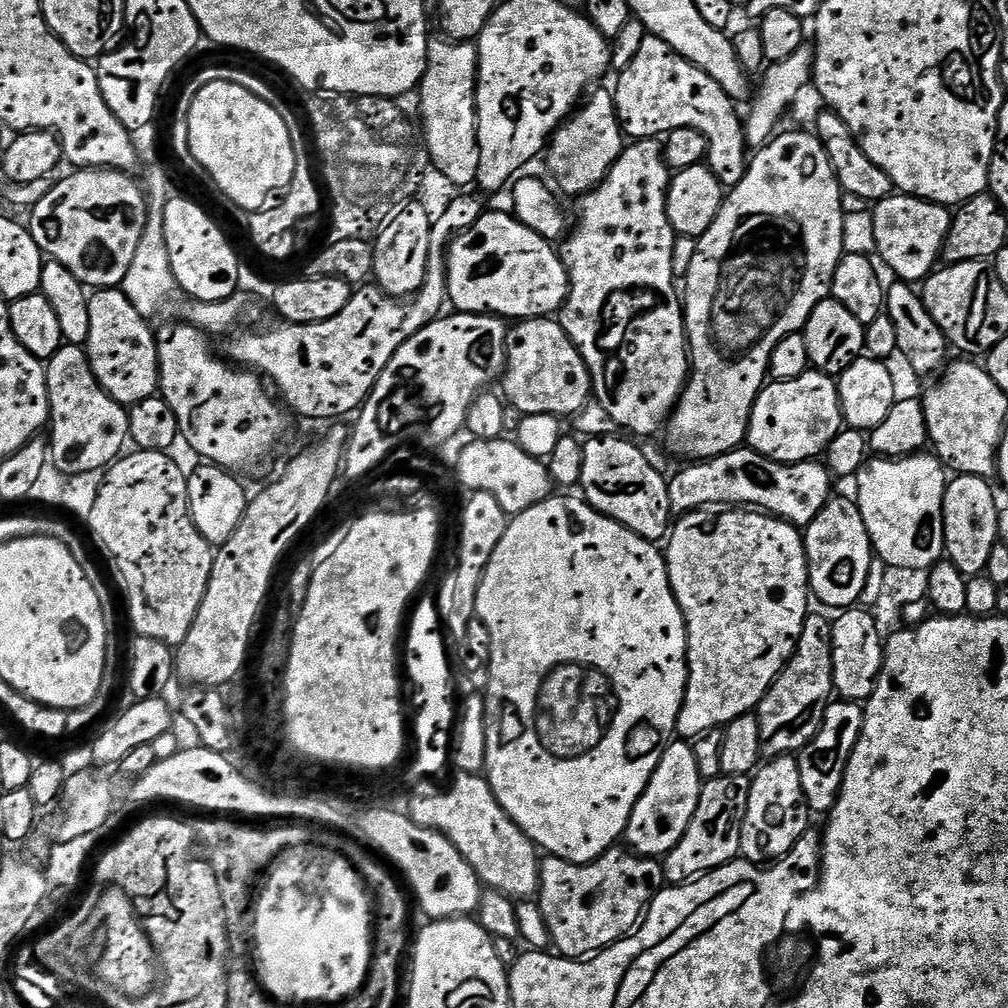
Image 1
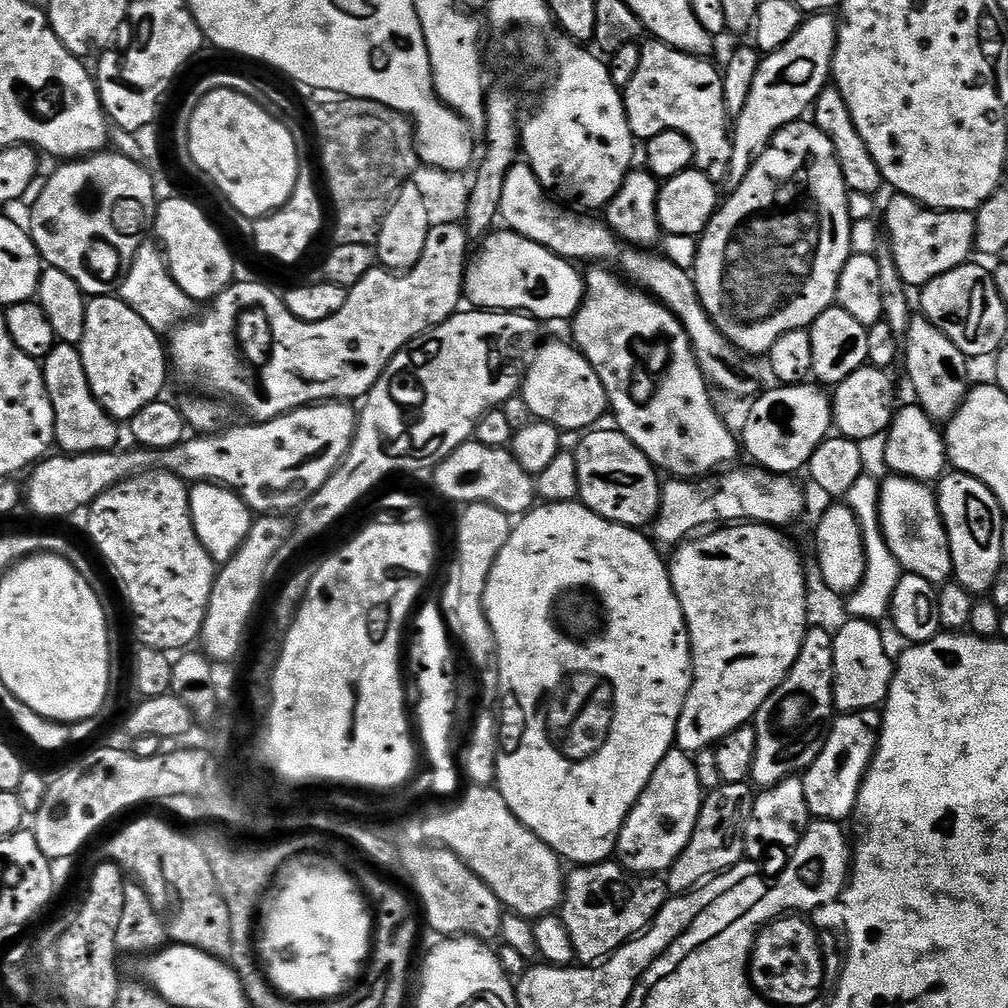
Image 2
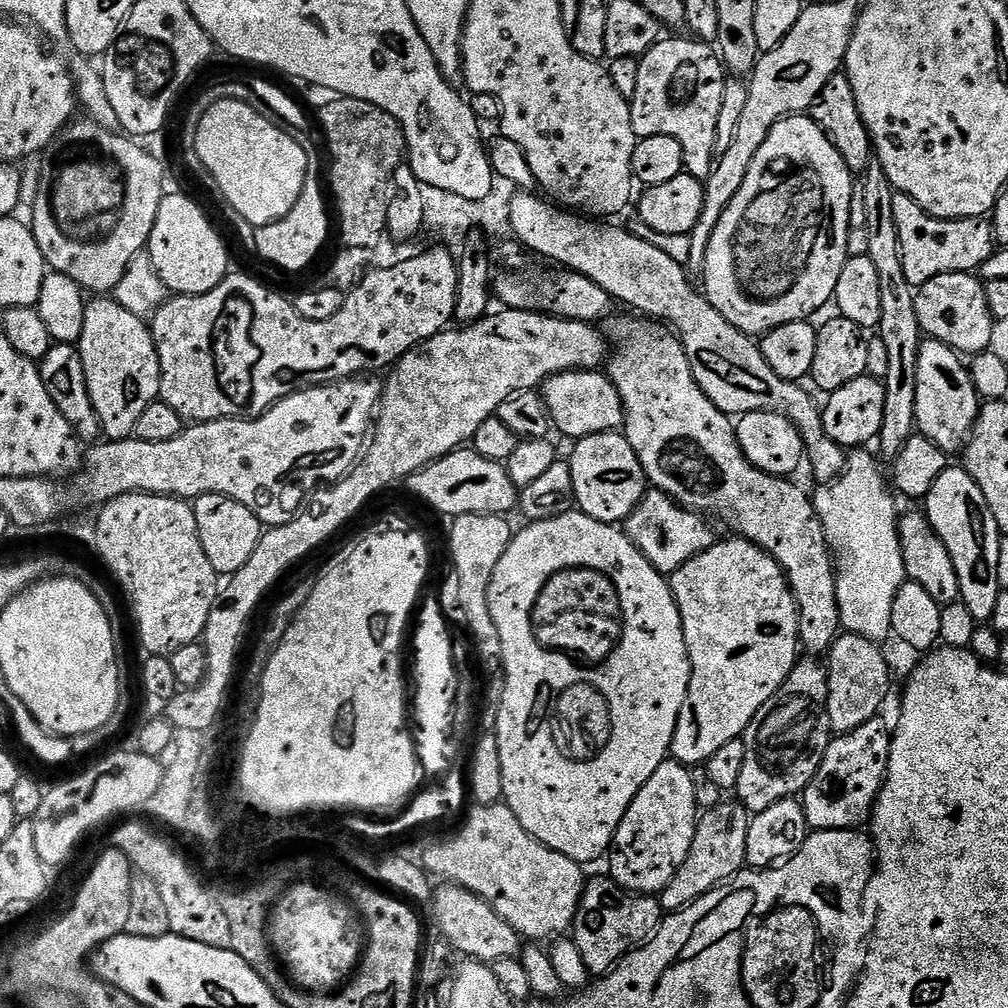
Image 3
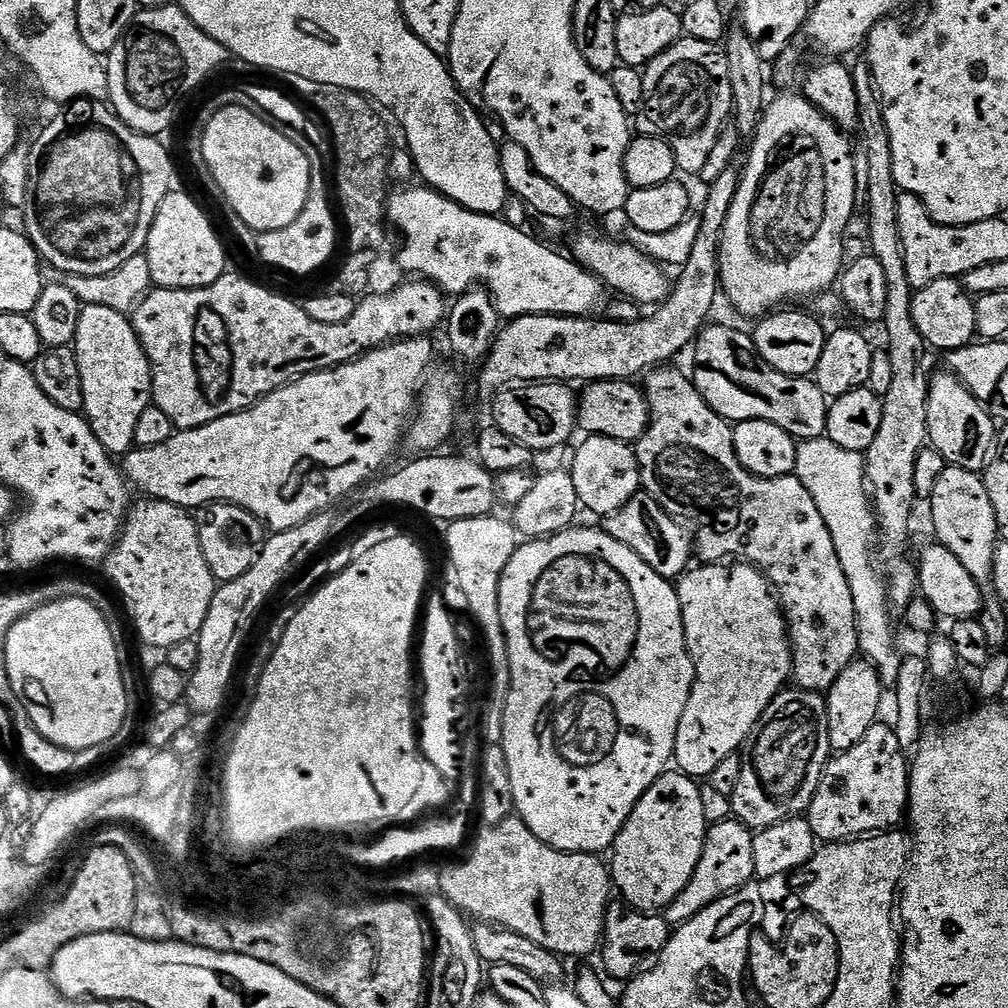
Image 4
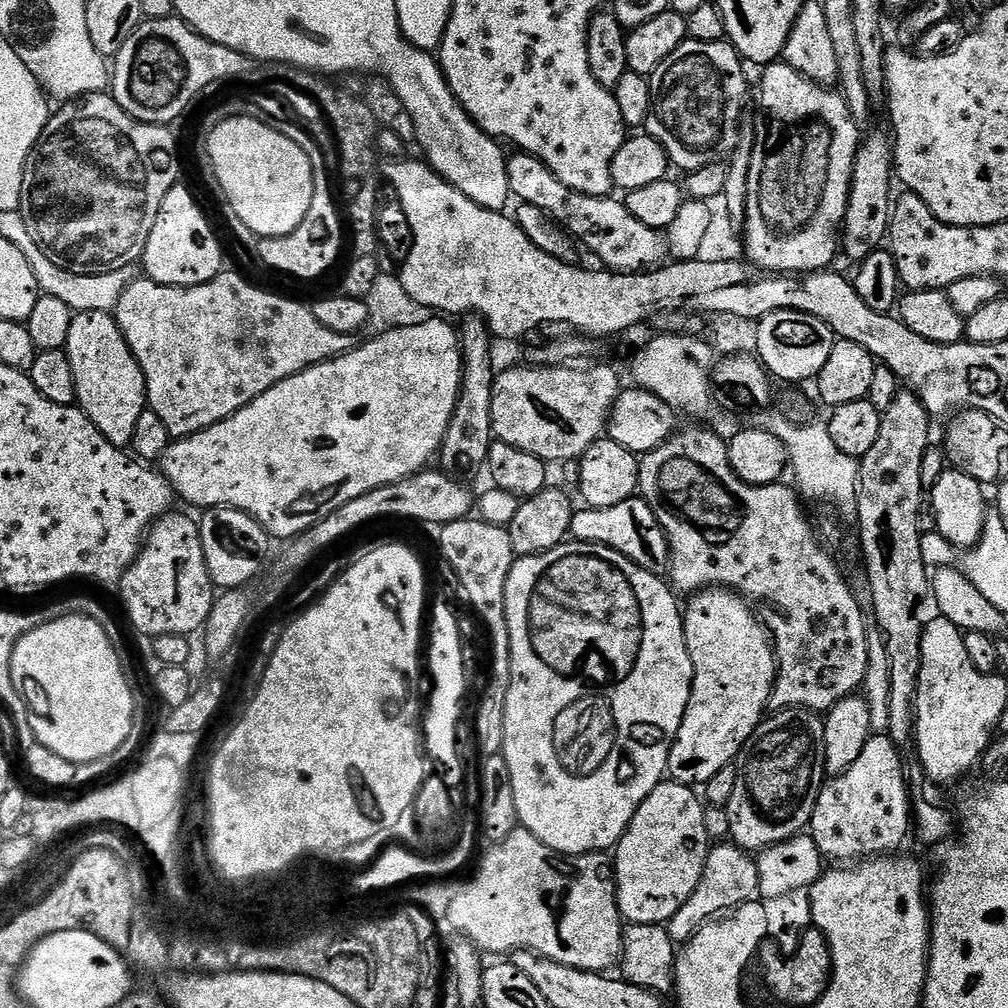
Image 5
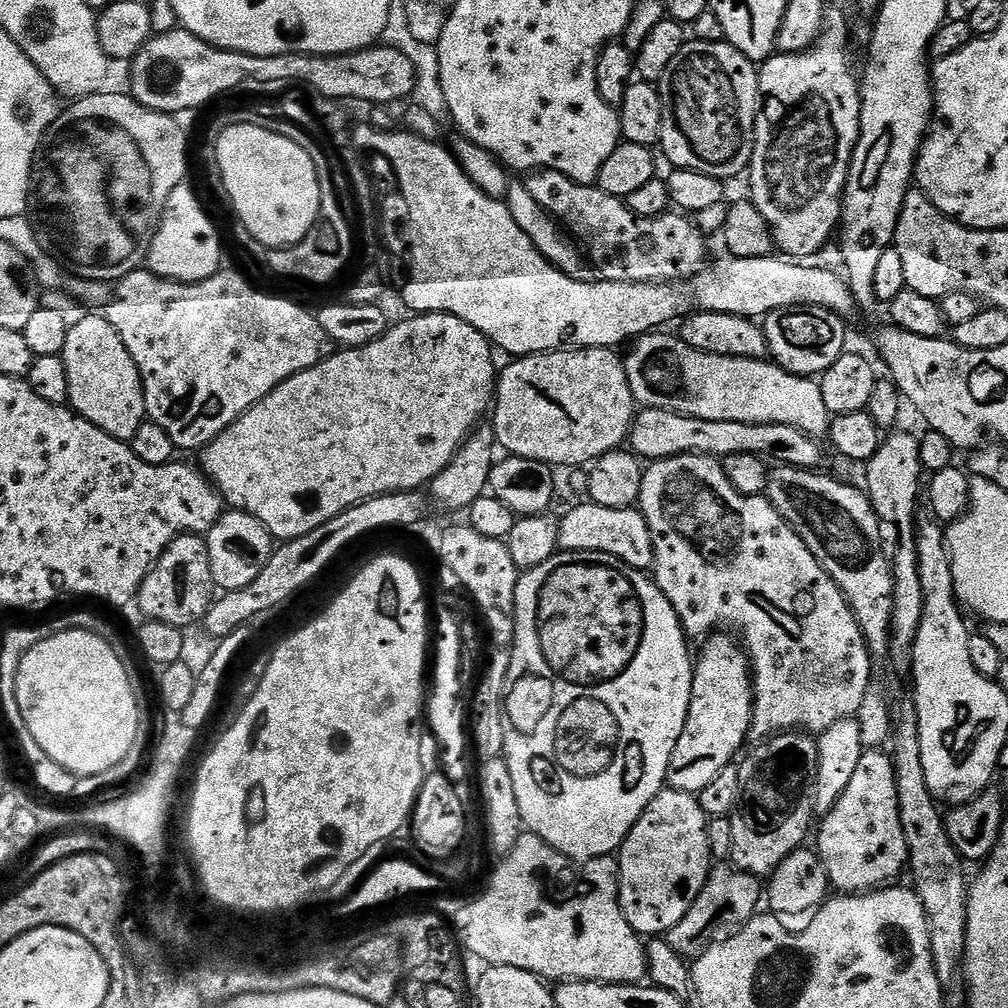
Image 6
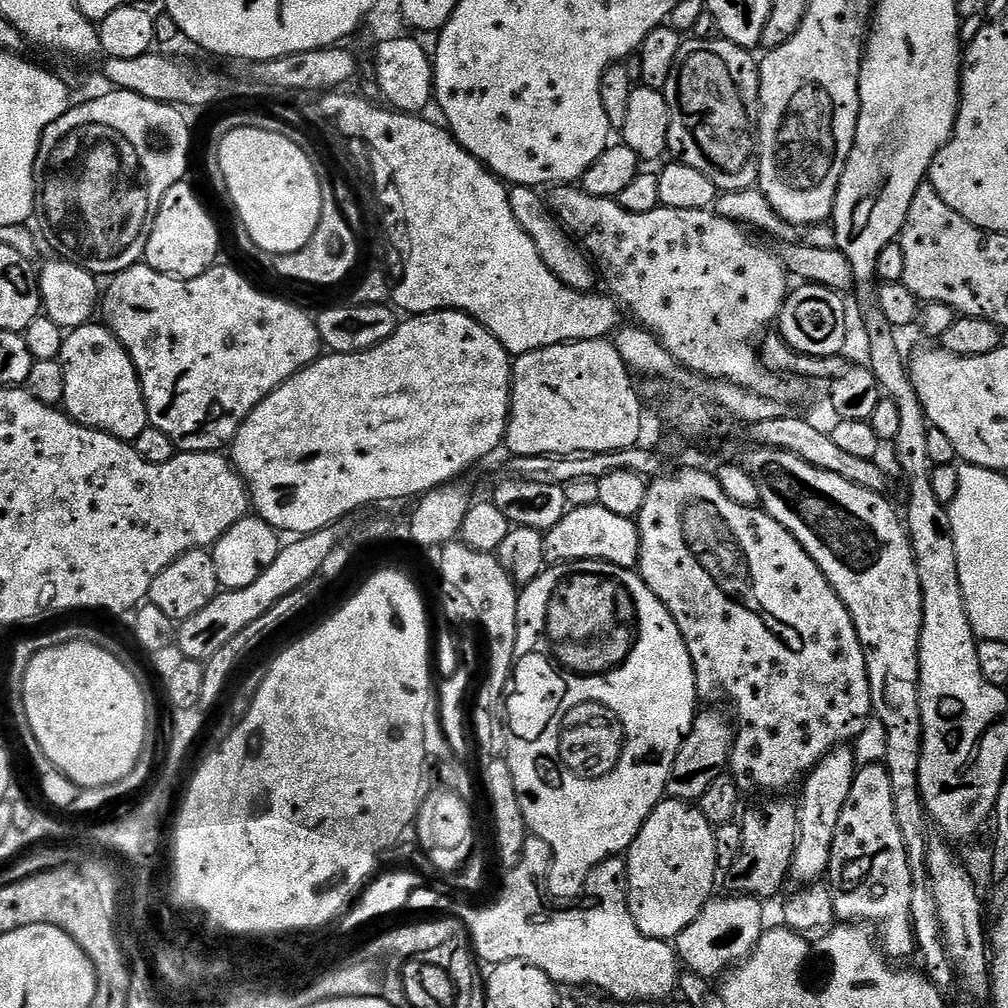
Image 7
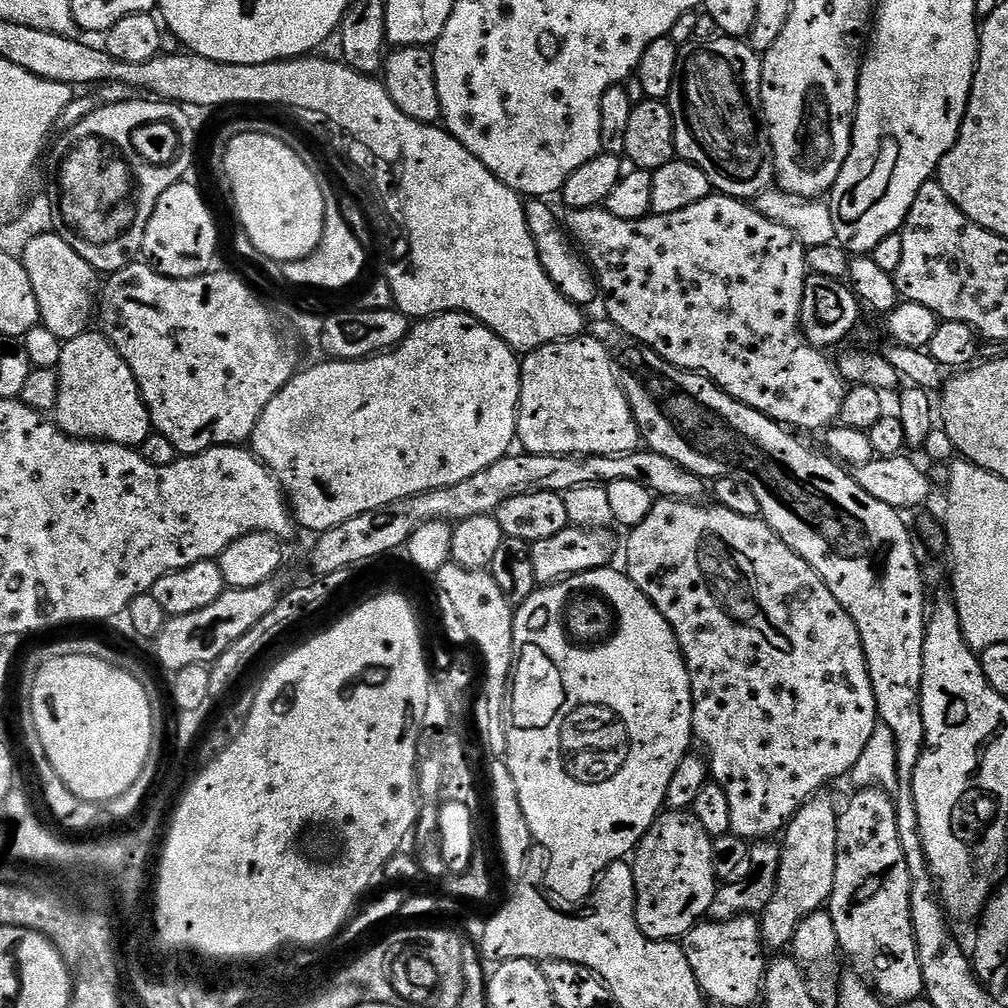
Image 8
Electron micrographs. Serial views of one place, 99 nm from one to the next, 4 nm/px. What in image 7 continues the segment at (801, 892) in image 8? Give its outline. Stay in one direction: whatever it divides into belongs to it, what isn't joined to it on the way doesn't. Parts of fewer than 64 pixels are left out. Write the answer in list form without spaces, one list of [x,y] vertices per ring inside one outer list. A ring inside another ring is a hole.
[[[837,746],[827,752],[804,777],[799,789],[801,792],[796,810],[796,849],[790,873],[791,879],[797,880],[797,885],[807,886],[819,881],[827,873],[834,830],[838,826],[842,806],[846,806],[850,798],[850,786],[857,771],[855,751],[848,746]]]

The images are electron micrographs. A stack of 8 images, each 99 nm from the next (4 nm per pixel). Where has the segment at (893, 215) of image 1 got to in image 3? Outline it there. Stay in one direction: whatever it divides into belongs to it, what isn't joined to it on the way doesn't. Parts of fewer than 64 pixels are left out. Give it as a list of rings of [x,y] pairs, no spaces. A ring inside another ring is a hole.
[[[896,192],[894,198],[894,222],[898,225],[898,242],[902,246],[906,282],[910,282],[913,289],[930,282],[930,278],[938,278],[938,274],[975,273],[998,248],[991,219],[971,216],[965,220],[939,220],[922,210],[914,198],[901,192]]]

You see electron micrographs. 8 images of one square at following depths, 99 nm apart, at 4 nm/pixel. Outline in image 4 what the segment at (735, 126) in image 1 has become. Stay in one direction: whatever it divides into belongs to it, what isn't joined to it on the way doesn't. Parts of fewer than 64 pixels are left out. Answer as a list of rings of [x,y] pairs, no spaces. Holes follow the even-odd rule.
[[[682,38],[670,50],[658,54],[643,69],[644,105],[634,118],[634,128],[639,135],[662,138],[674,150],[676,167],[681,173],[699,174],[702,166],[706,166],[706,158],[710,158],[710,150],[714,150],[714,142],[718,142],[718,134],[729,123],[732,111],[732,87],[730,86],[730,66],[726,62],[726,53],[720,44],[698,42]]]

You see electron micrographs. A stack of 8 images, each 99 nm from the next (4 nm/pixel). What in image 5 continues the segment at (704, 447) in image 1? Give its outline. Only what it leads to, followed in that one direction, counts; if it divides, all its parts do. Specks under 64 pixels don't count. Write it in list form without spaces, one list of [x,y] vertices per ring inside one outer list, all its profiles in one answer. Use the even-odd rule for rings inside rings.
[[[777,62],[767,65],[760,76],[760,112],[764,117],[756,124],[756,145],[752,151],[750,162],[750,178],[748,179],[748,201],[746,202],[746,218],[742,235],[744,248],[748,251],[747,263],[764,269],[769,274],[799,274],[802,272],[819,272],[827,269],[838,251],[842,240],[844,215],[848,212],[848,195],[852,189],[852,168],[856,165],[856,151],[862,143],[862,130],[854,122],[843,96],[831,87],[815,84],[810,78],[798,74],[789,64]]]

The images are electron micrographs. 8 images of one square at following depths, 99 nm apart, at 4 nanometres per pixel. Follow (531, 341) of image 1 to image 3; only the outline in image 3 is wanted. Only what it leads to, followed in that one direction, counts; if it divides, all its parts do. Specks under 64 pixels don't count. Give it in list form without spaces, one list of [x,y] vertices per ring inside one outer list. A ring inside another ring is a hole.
[[[603,371],[559,372],[544,381],[542,395],[553,427],[557,427],[559,432],[570,437],[570,440],[623,429],[624,403],[618,390]]]

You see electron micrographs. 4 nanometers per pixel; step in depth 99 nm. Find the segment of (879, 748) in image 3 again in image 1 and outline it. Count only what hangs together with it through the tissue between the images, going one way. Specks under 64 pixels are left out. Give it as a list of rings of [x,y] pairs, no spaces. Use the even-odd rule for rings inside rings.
[[[833,699],[824,711],[822,726],[818,734],[814,734],[811,742],[799,752],[804,801],[808,803],[813,813],[827,814],[836,804],[846,774],[846,766],[850,762],[850,754],[862,734],[863,725],[864,710],[857,701]]]

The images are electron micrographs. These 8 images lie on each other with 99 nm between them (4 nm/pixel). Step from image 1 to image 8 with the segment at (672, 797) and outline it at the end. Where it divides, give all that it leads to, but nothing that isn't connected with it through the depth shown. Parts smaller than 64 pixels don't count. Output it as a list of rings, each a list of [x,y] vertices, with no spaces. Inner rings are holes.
[[[668,810],[657,816],[652,829],[636,849],[632,864],[636,879],[636,917],[642,934],[646,934],[649,940],[679,941],[711,913],[718,887],[715,857],[713,837],[708,835],[695,816],[684,810]]]

